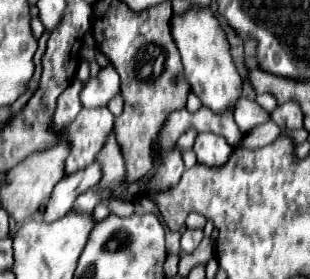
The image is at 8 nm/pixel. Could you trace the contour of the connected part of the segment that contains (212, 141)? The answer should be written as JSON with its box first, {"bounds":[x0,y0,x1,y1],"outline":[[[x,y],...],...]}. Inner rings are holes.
{"bounds":[193,132,233,166],"outline":[[[201,132],[195,138],[195,146],[193,146],[197,160],[205,166],[219,166],[225,164],[227,158],[231,156],[233,148],[229,148],[229,144],[225,144],[223,136],[217,134],[209,134],[209,132]]]}

